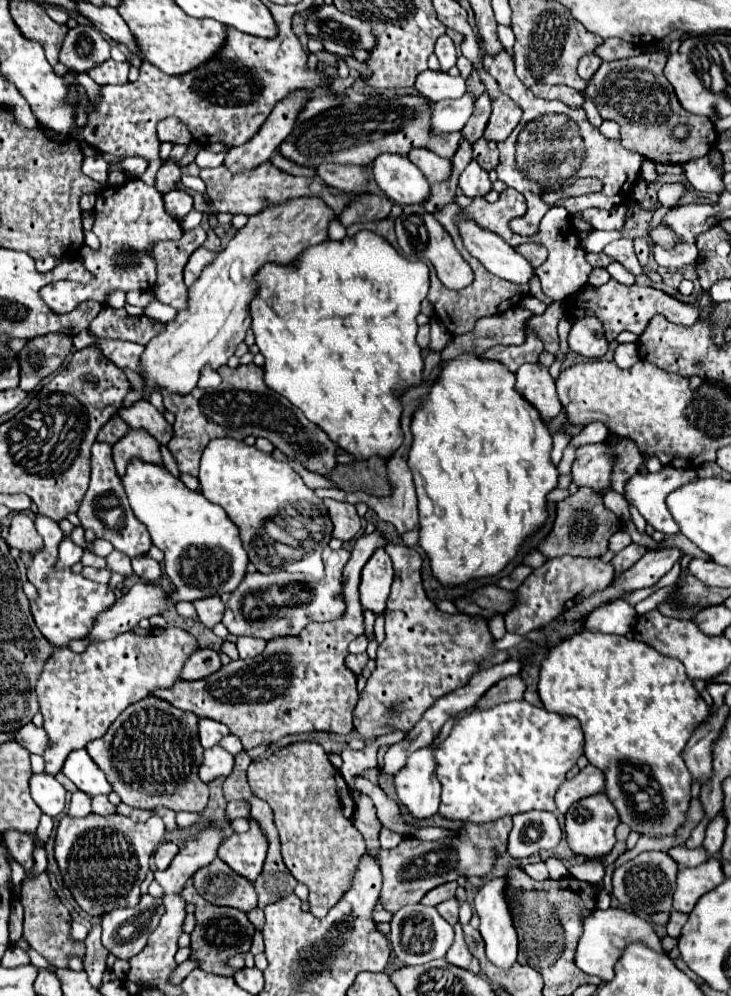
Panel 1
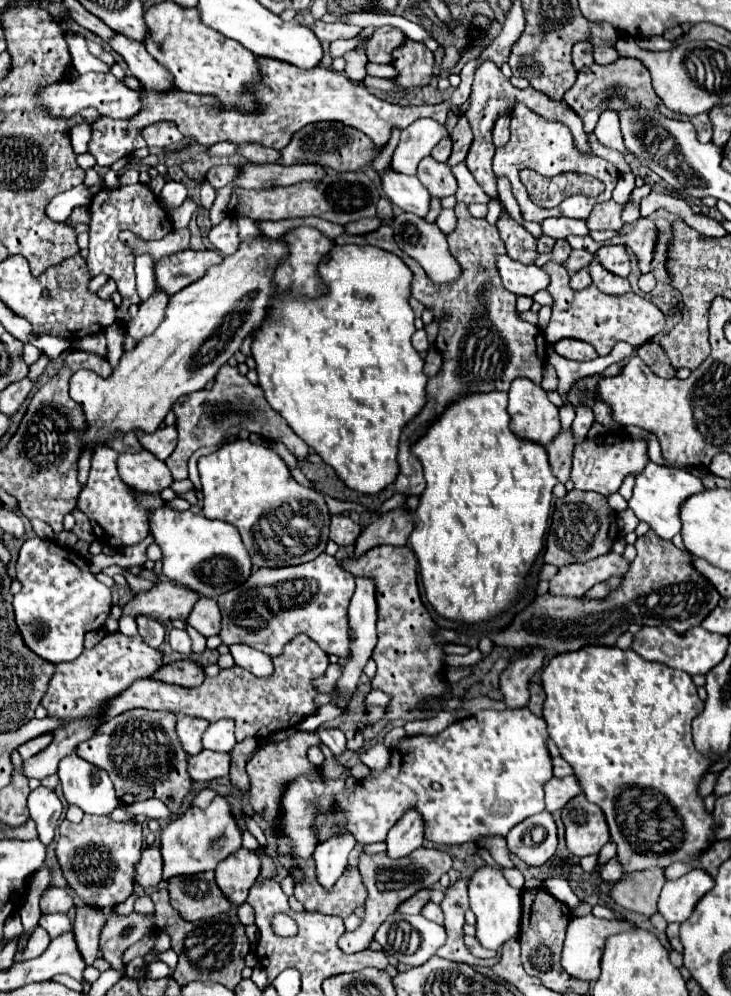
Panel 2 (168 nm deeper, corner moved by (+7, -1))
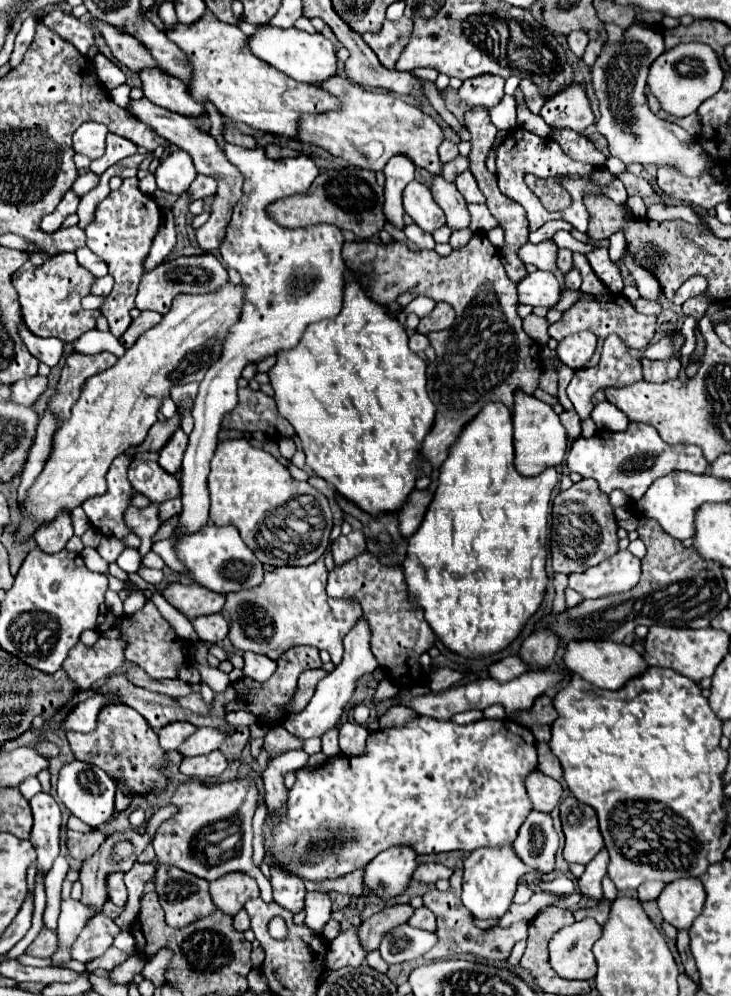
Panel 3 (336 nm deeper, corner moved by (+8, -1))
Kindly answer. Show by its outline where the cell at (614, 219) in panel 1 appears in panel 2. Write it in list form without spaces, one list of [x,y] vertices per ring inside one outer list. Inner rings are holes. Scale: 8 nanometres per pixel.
[[[547,218],[541,222],[543,234],[551,236],[551,238],[565,238],[569,234],[581,234],[587,236],[589,228],[585,224],[585,220],[573,220],[573,218]]]

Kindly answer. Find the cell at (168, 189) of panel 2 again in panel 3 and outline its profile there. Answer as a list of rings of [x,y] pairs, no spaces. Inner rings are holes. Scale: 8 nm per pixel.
[[[176,150],[160,162],[154,176],[156,176],[156,184],[160,190],[180,196],[192,184],[194,176],[196,176],[196,168],[194,168],[188,152]]]

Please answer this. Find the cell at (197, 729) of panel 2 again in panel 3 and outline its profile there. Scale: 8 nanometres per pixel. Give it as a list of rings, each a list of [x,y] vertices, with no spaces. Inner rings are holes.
[[[170,722],[166,724],[164,728],[160,728],[158,732],[158,738],[160,738],[160,744],[166,752],[172,752],[172,750],[178,750],[178,746],[196,732],[196,726],[190,724],[190,722]]]

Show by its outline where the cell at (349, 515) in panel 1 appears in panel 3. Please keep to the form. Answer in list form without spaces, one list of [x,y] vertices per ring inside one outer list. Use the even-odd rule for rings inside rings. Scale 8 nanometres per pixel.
[[[352,530],[348,536],[338,536],[332,542],[332,554],[334,554],[334,562],[344,564],[346,560],[354,558],[354,554],[364,552],[366,550],[366,542],[364,542],[364,534],[362,530]]]

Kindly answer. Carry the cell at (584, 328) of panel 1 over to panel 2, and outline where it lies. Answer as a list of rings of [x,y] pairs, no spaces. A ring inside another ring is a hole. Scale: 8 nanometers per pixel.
[[[563,338],[555,344],[557,354],[569,358],[569,360],[593,360],[597,358],[595,348],[591,348],[591,344],[581,342],[581,340],[571,340],[571,338]]]

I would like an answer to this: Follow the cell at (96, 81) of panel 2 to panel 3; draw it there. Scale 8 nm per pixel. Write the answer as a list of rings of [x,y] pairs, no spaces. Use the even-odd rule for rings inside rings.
[[[146,98],[130,100],[130,104],[128,104],[126,110],[128,110],[128,114],[132,114],[132,116],[138,118],[140,122],[144,122],[148,128],[152,128],[158,136],[162,136],[162,138],[170,140],[172,144],[180,146],[182,150],[186,150],[186,152],[192,156],[192,162],[194,162],[194,166],[196,166],[196,170],[198,170],[200,174],[216,176],[216,180],[218,180],[218,192],[216,192],[214,202],[212,202],[210,220],[208,220],[204,226],[200,226],[200,228],[196,230],[196,240],[198,240],[202,252],[212,252],[212,250],[216,250],[216,248],[222,244],[222,240],[224,240],[226,224],[230,222],[232,208],[234,208],[234,204],[242,198],[242,182],[244,182],[242,172],[238,170],[238,166],[234,168],[234,164],[226,158],[224,150],[218,146],[218,142],[216,142],[210,134],[196,132],[194,124],[188,122],[184,116],[174,114],[174,112],[170,112],[170,110],[166,110],[166,108],[160,108],[160,106],[156,106],[154,102],[150,102],[150,100],[146,100]]]

